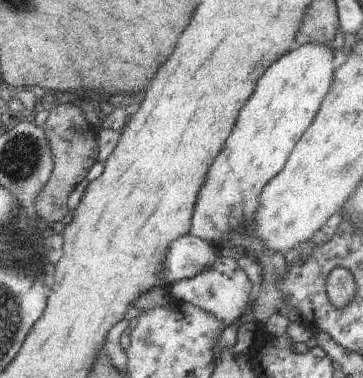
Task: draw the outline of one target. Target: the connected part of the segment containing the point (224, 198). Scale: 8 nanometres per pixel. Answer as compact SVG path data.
M302 44L294 45L289 52L274 60L272 66L268 67L264 74L257 79L256 89L253 91L249 101L241 107L228 139L223 149L216 155L214 163L210 166L208 180L197 199L195 212L193 213L193 226L191 234L208 243L220 244L224 242L234 227L244 224L244 219L236 219L244 213L257 211L258 195L268 185L269 181L282 169L288 159L298 138L306 131L312 118L318 111L320 102L324 99L326 92L332 83L333 53L328 44Z

